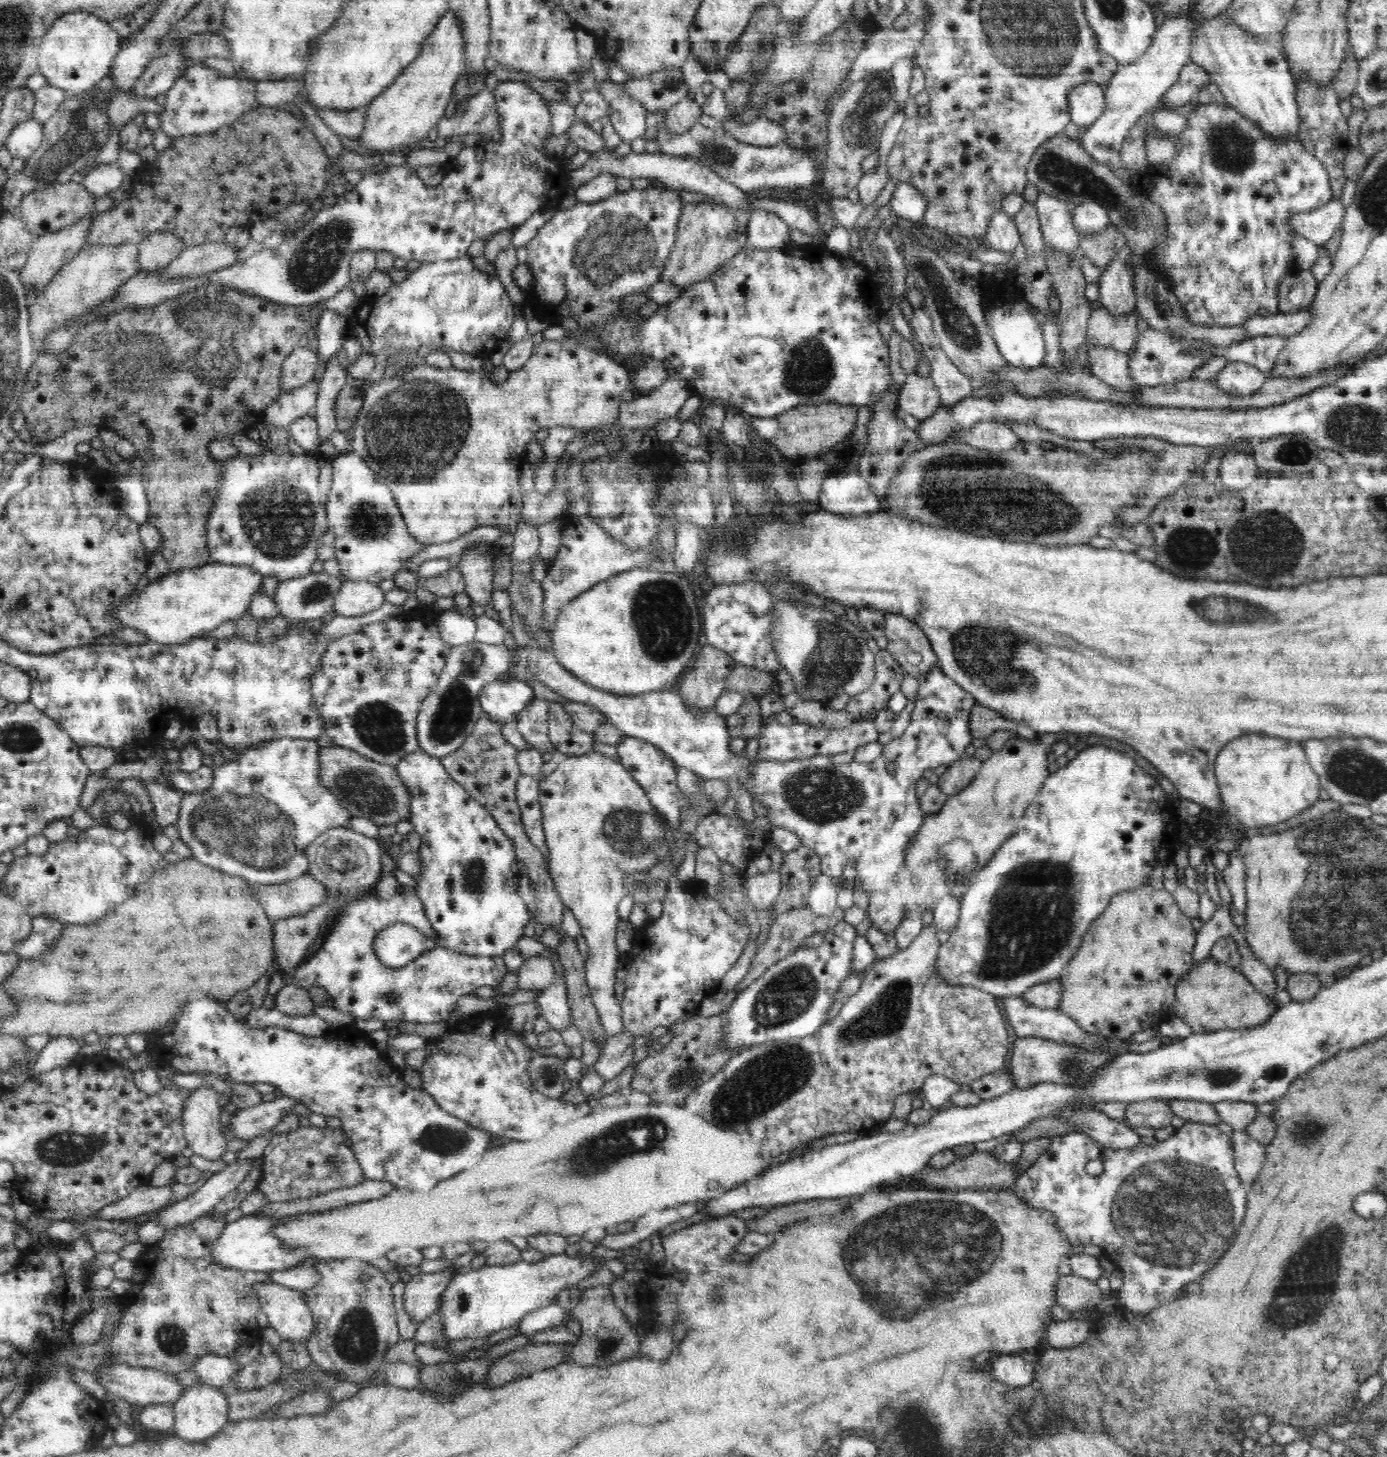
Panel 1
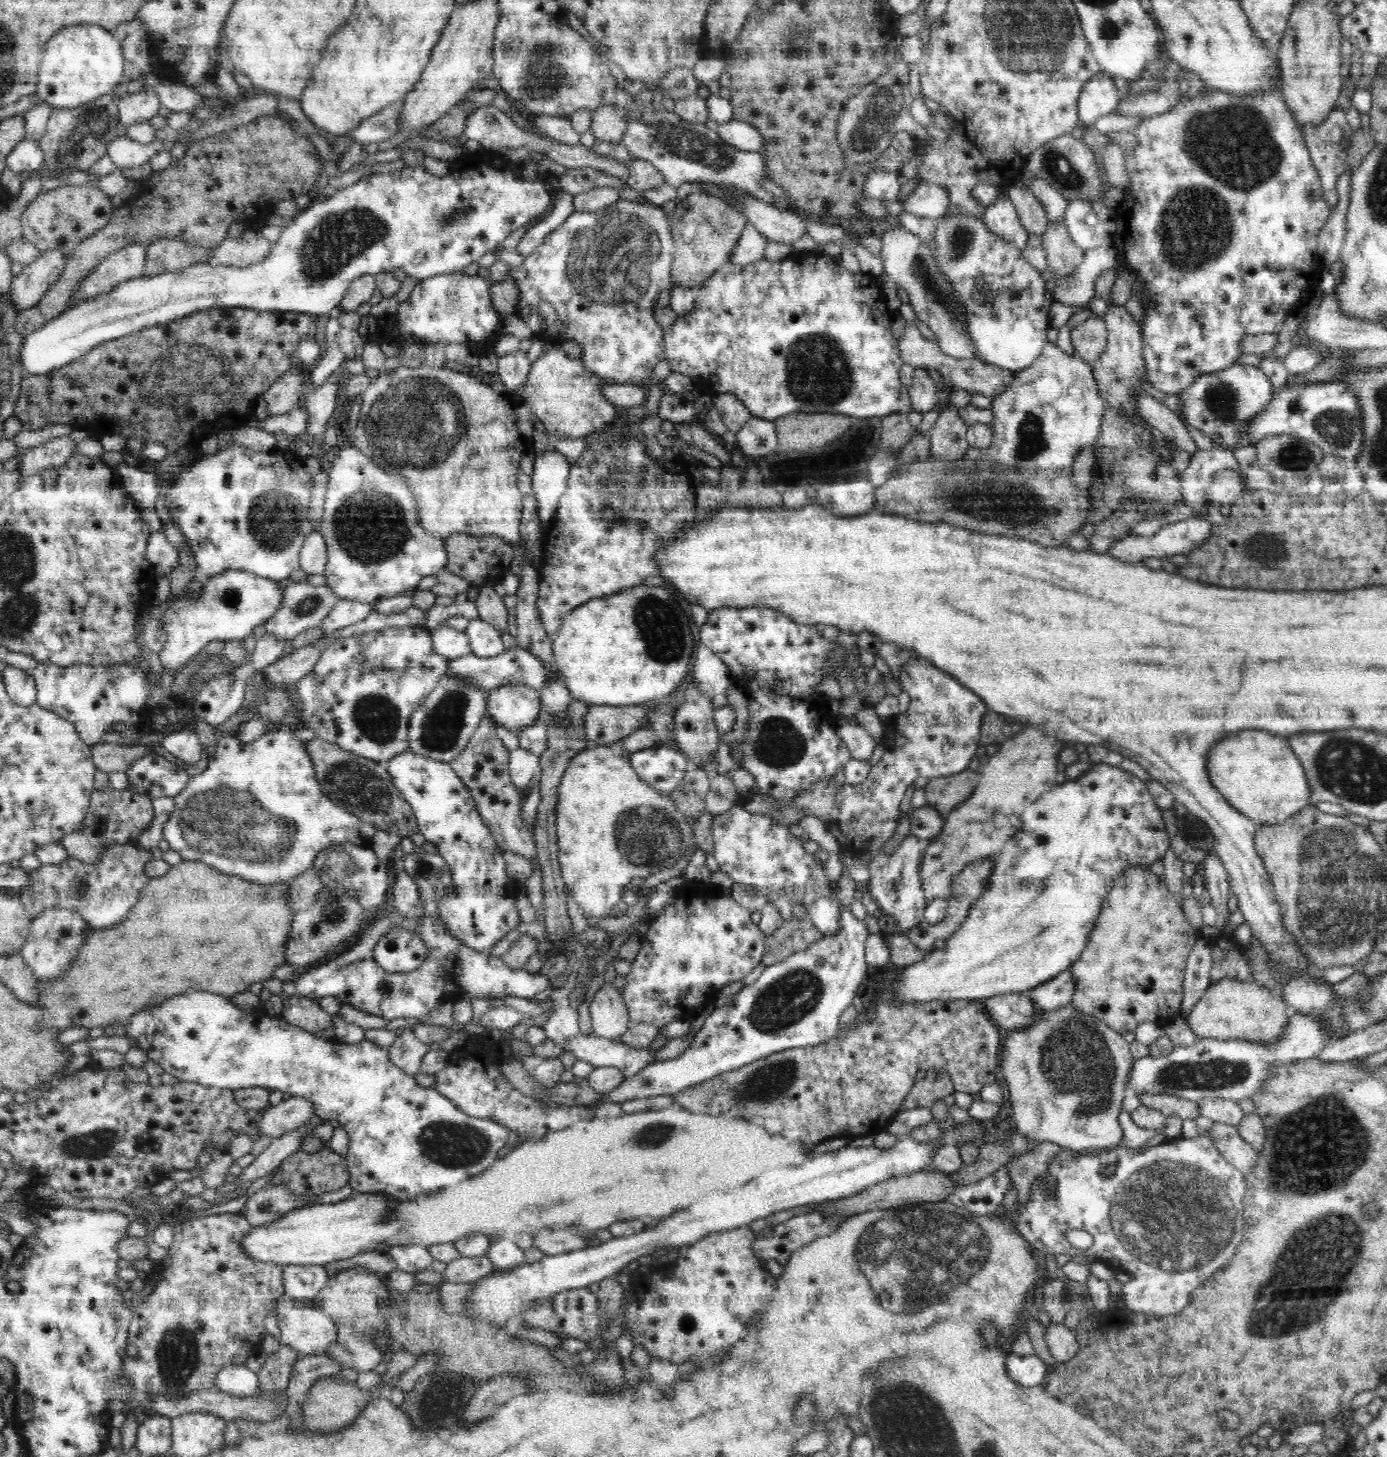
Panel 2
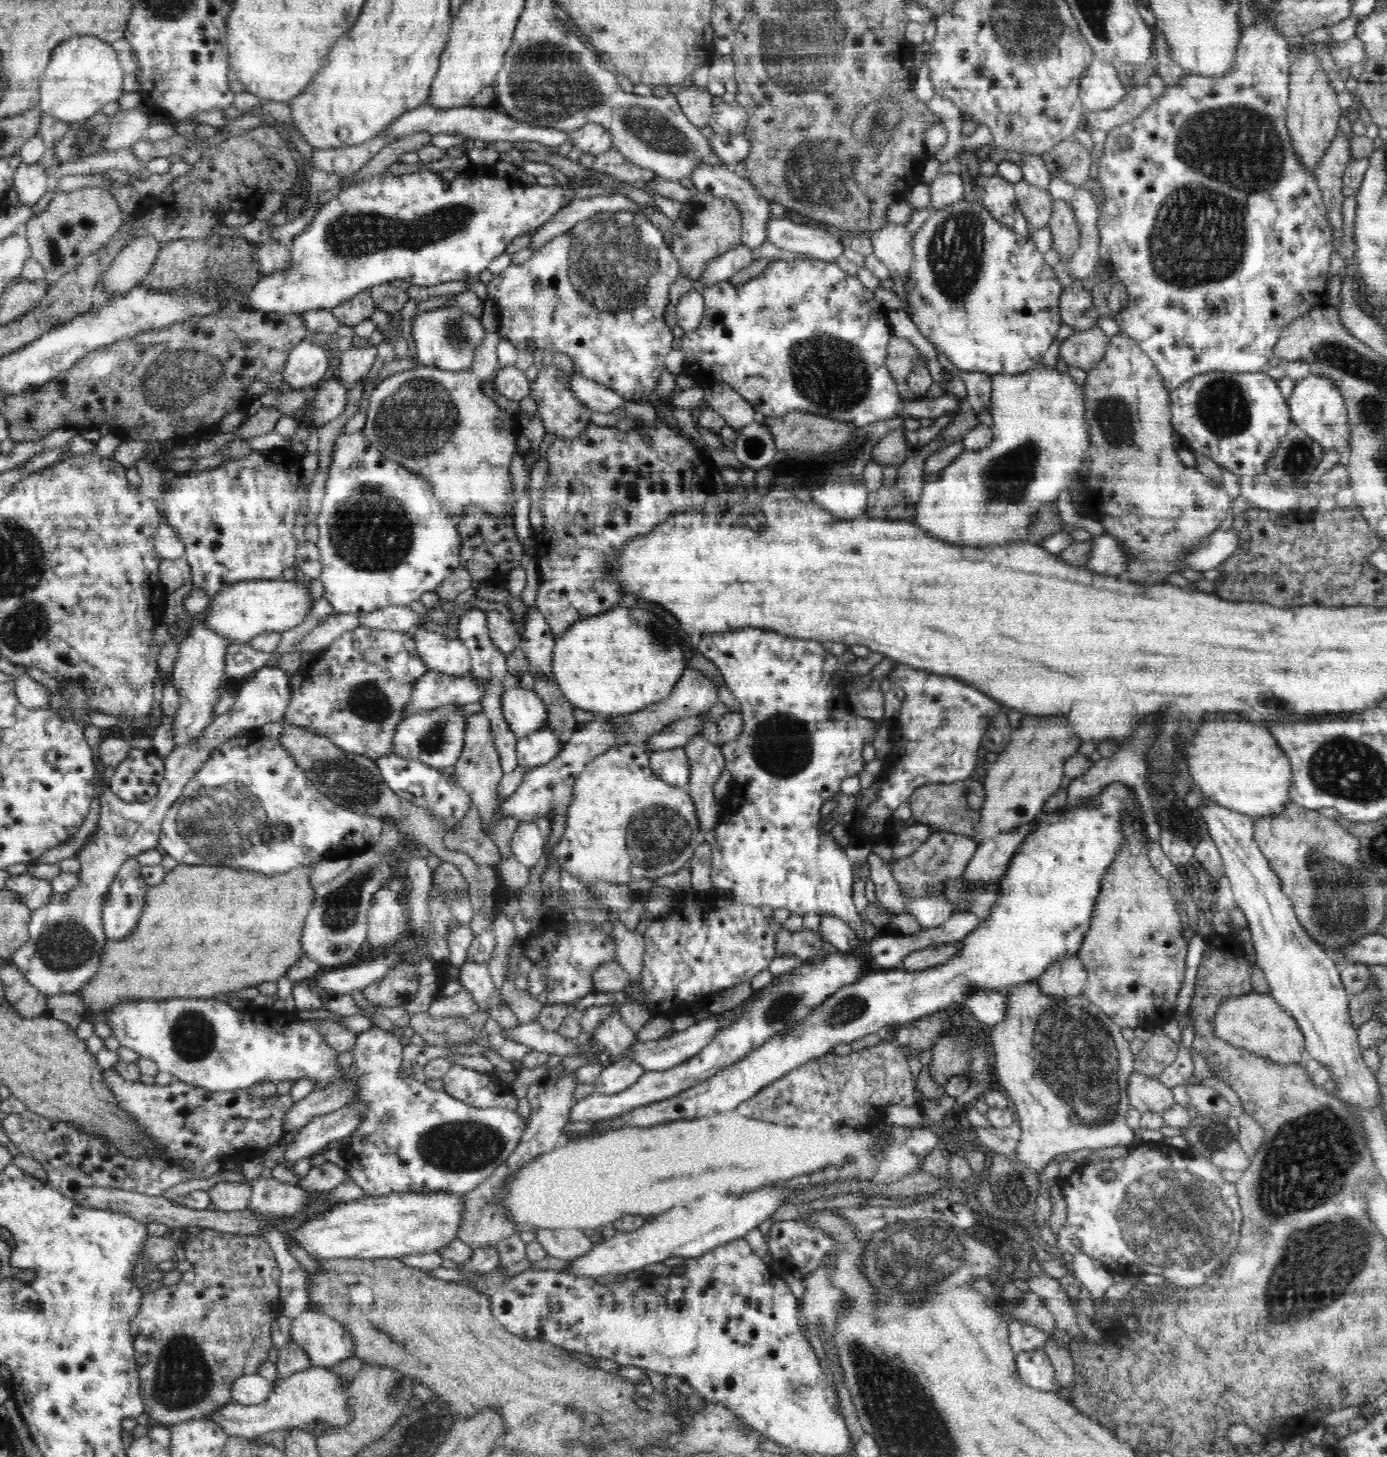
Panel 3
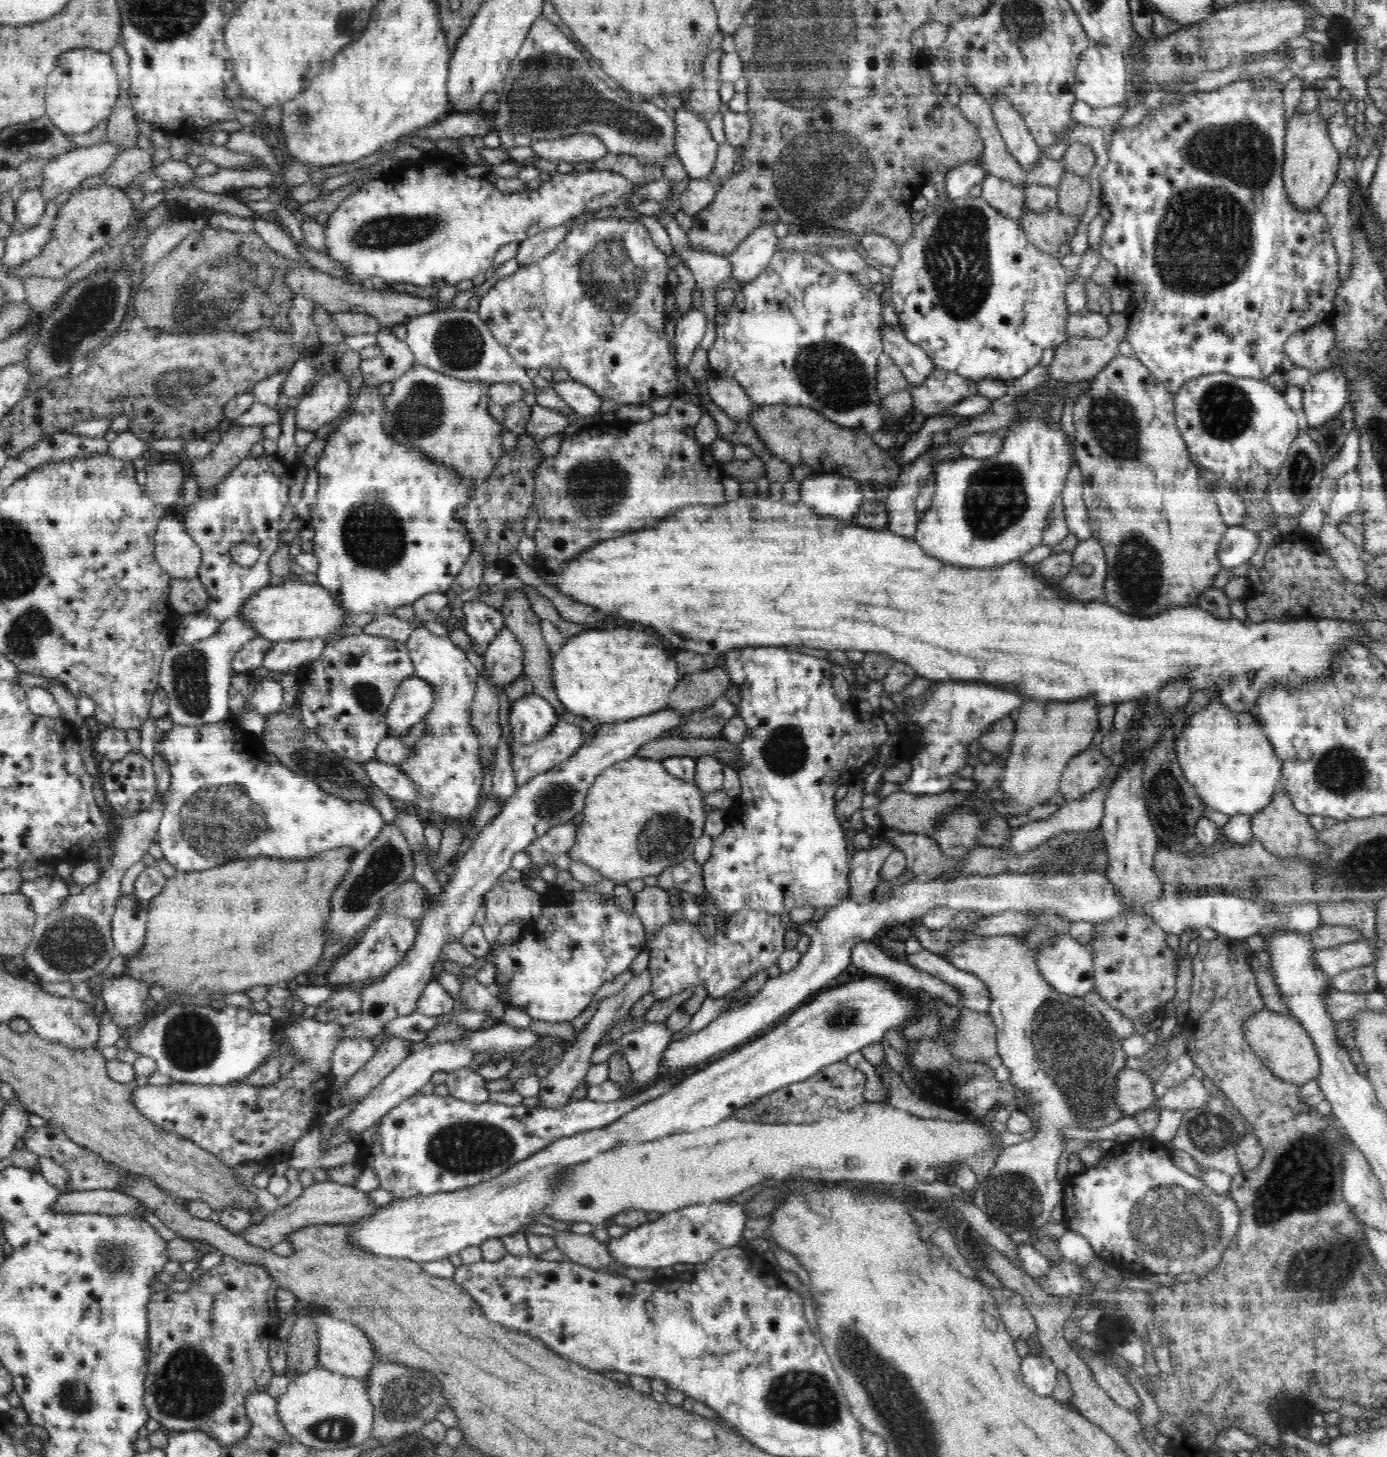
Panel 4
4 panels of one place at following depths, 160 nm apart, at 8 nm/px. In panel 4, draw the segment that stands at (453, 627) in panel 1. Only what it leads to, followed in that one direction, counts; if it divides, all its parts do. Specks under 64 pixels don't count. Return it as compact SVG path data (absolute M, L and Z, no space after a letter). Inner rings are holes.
M417 627L405 642L408 654L414 663L414 674L424 679L434 689L434 706L424 718L426 726L423 736L414 743L412 756L398 767L404 771L406 777L420 789L420 798L414 804L412 811L421 814L425 819L432 816L451 821L459 817L470 818L483 800L480 795L483 766L480 764L481 746L475 730L471 727L471 704L477 691L480 674L466 653L456 646L448 637L437 636L433 629Z

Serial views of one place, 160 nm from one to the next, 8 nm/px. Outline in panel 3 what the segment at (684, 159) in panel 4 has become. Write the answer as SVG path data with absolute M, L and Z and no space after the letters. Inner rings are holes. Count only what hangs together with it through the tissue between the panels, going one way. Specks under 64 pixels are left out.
M698 164L692 172L693 186L696 191L710 193L712 196L729 198L736 205L741 214L741 243L750 247L752 251L768 241L767 224L769 221L769 202L758 193L758 189L748 181L738 177L732 172L731 167L709 166L709 164Z

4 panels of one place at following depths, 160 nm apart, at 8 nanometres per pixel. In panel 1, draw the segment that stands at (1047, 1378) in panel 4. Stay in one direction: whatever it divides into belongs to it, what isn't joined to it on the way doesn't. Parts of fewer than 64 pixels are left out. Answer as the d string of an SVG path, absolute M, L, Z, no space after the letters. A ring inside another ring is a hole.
M1016 1353L994 1358L991 1372L993 1378L1014 1388L1031 1383L1035 1373L1034 1367Z

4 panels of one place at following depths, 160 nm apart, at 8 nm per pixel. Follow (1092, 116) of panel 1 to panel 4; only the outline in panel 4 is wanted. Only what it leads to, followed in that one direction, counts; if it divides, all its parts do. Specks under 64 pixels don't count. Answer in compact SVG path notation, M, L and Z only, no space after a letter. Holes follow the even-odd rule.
M1092 44L1080 57L1073 90L1075 98L1092 107L1116 106L1129 100L1130 80L1126 74L1124 54L1104 45Z

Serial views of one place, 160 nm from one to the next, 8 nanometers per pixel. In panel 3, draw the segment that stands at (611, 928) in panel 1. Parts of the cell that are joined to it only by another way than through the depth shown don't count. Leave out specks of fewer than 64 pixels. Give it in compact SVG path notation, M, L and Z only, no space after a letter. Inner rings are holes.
M633 744L620 745L592 758L576 777L572 794L572 802L565 812L566 827L564 834L560 842L554 846L552 853L556 855L556 860L559 861L561 868L567 870L571 876L576 876L577 879L579 878L583 884L590 885L592 882L596 882L596 880L622 884L632 882L632 880L640 880L641 878L650 878L653 880L659 876L672 874L676 870L682 869L694 856L696 846L698 846L698 842L695 841L695 835L700 828L692 797L688 793L687 787L670 785L653 773L649 763L649 752L643 746ZM619 1011L610 1013L603 1023L595 1028L591 1039L604 1050L608 1050L611 1055L611 1064L622 1059L626 1050L636 1041L635 1032L628 1028L628 1024L624 1022Z

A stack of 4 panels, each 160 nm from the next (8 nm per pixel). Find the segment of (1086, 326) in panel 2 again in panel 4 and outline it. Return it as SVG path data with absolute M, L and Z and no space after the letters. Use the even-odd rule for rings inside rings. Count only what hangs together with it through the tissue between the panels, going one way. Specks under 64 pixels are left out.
M1113 312L1107 316L1107 319L1110 328L1104 336L1090 338L1069 335L1068 340L1057 346L1055 355L1048 366L1050 379L1060 380L1067 384L1088 382L1119 353L1119 343L1126 340L1129 326L1128 313Z

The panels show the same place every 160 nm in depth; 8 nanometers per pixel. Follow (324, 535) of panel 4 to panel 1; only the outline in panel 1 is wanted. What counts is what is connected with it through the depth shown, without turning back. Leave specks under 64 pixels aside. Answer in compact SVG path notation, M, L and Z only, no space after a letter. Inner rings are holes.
M353 451L344 455L332 458L333 478L332 488L329 492L328 502L325 504L328 518L329 532L336 535L336 557L343 581L352 580L353 582L370 582L380 584L382 580L393 579L395 574L401 570L406 570L404 564L408 558L418 554L426 547L426 544L416 542L408 529L398 504L391 490L386 490L386 483L368 467L368 464Z

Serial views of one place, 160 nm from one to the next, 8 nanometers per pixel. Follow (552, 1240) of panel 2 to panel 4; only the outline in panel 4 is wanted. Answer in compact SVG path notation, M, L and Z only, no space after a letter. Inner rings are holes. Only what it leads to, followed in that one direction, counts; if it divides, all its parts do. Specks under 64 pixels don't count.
M570 1230L558 1231L553 1239L555 1247L562 1250L564 1258L576 1264L597 1270L615 1262L606 1243L597 1240L592 1234L576 1234Z

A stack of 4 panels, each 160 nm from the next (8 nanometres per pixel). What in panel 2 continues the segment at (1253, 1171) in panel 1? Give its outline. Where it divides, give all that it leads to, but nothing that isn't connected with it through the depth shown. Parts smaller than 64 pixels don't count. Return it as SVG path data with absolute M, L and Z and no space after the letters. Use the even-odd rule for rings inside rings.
M1214 1122L1211 1129L1206 1131L1212 1137L1214 1147L1234 1168L1243 1174L1248 1174L1256 1166L1259 1152L1240 1137L1236 1126Z

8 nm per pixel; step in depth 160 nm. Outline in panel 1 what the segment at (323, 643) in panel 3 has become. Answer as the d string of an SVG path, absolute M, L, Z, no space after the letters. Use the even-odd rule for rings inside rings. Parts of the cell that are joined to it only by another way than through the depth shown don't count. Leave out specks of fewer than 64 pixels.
M343 581L333 596L332 608L340 616L366 614L376 610L385 601L385 594L380 584Z

